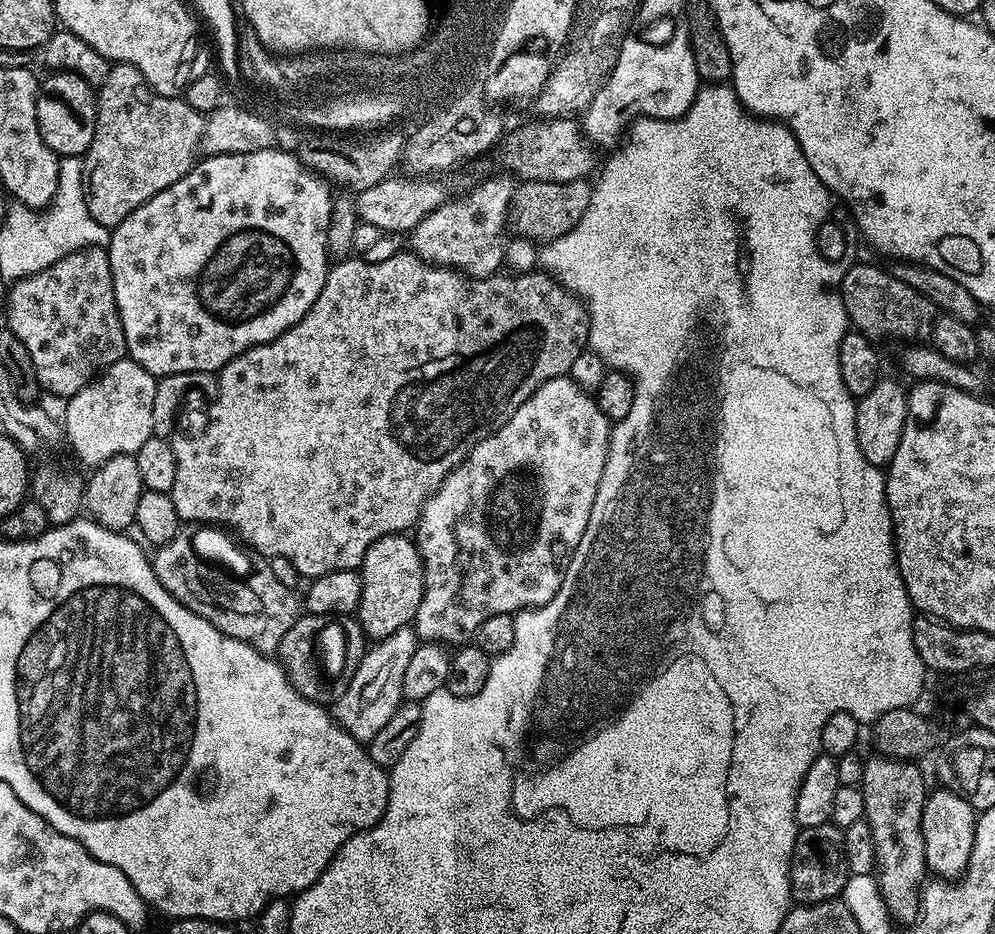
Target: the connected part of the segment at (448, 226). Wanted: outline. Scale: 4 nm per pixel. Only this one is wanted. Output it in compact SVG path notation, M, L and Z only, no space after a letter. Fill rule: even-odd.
M492 176L457 200L449 199L435 208L410 233L411 251L428 264L454 268L472 278L497 275L505 263L504 227L508 224L508 203L512 184L504 176Z

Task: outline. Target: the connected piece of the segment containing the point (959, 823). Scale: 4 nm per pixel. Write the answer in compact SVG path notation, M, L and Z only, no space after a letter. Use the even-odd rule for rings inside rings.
M948 786L929 791L922 810L922 838L926 850L927 871L940 878L959 878L964 875L974 850L977 809L960 797L960 793Z

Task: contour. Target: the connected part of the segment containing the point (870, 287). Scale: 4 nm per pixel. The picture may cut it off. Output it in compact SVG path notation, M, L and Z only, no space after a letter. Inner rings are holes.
M872 264L845 267L838 287L851 327L861 332L863 336L867 336L869 340L924 342L931 337L938 309L925 296L918 294L918 290L894 278L887 267L875 268Z

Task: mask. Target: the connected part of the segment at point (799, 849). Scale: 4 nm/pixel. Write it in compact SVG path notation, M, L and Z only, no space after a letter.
M827 822L801 827L797 831L788 871L792 899L797 905L837 899L846 886L849 875L844 853L844 829Z

